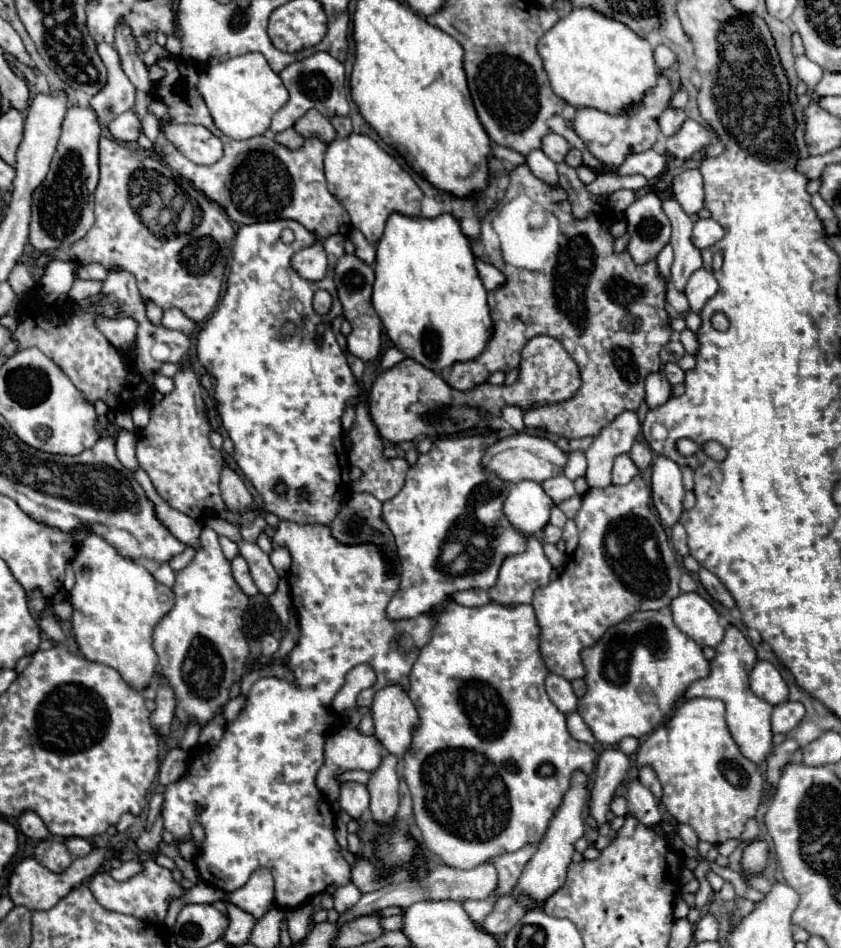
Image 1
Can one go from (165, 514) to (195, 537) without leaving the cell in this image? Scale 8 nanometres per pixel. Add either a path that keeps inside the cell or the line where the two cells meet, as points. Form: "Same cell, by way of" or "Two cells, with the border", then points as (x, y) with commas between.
Same cell, by way of (180, 528)

